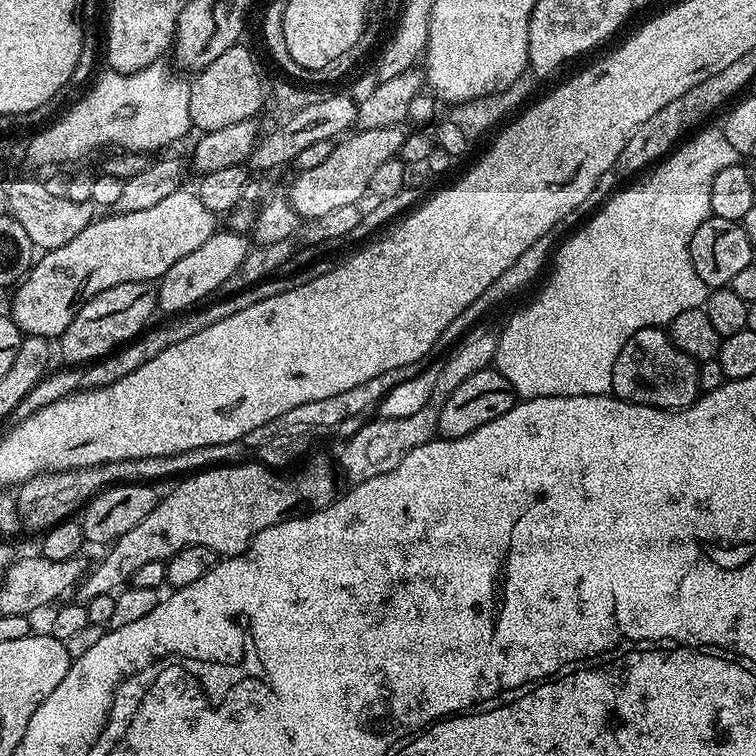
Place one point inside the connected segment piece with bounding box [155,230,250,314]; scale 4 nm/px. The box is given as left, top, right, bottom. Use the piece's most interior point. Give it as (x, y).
(204, 271)

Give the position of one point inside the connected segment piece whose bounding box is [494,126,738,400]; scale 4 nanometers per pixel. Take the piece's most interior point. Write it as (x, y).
(629, 268)

